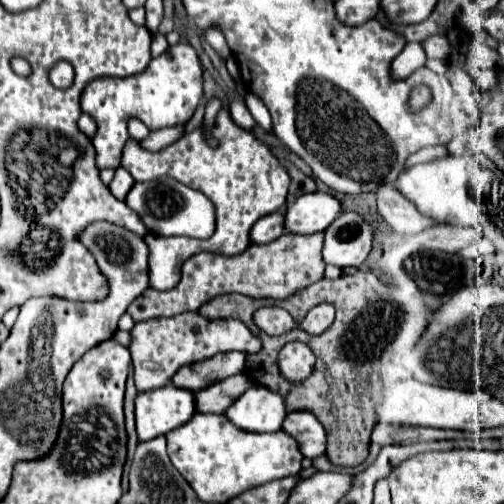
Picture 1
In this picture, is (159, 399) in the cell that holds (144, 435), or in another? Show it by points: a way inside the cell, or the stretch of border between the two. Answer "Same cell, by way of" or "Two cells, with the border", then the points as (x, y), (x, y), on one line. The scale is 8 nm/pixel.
Same cell, by way of (147, 426)

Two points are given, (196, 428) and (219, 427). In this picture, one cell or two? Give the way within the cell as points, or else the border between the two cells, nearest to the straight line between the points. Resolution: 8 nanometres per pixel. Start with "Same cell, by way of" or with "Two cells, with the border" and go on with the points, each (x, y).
Same cell, by way of (207, 422)

